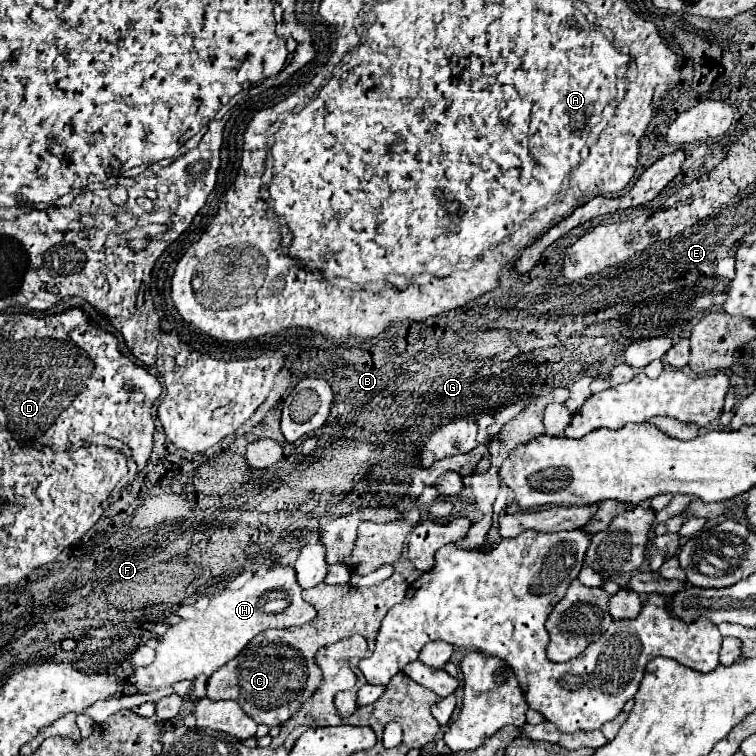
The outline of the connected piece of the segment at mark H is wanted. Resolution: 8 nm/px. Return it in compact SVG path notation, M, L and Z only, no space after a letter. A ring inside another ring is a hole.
M275 565L265 573L265 577L251 577L239 589L227 587L217 595L211 595L209 605L205 601L203 613L193 613L189 615L189 619L179 621L179 629L165 631L155 649L155 661L147 667L135 669L135 687L139 691L155 691L175 685L181 679L191 681L201 675L211 677L211 673L237 657L241 649L265 629L287 629L293 625L305 625L313 617L315 609L307 601L303 601L293 567ZM281 589L287 589L287 593L281 593Z

